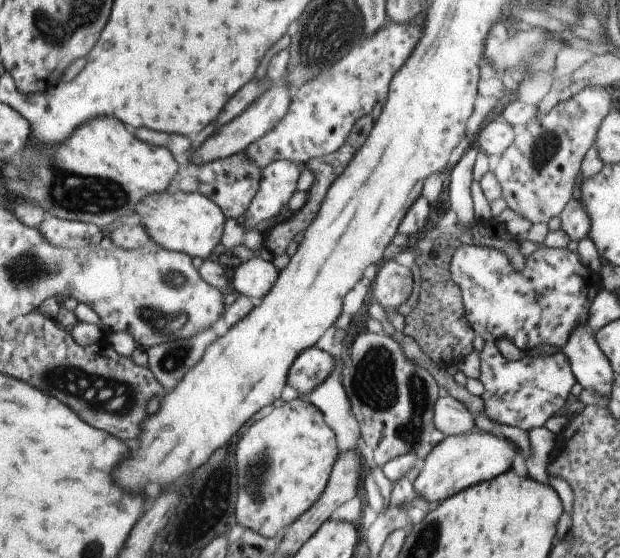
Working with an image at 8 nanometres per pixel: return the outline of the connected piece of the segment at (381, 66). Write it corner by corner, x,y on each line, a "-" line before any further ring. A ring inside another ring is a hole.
420,18
411,23
395,24
387,20
386,25
373,36
363,38
357,47
349,49
349,52
339,59
339,62
329,65
322,70
313,80
303,83
293,90
290,103
283,118
267,134
251,143
245,150
247,161
253,163
259,169
266,167
275,161
288,160
300,165
306,164
309,159
328,155
337,150
345,142
354,122
361,115
369,114
377,101
384,101
386,90
391,77
409,56
411,48
421,34

